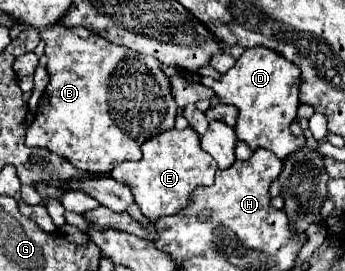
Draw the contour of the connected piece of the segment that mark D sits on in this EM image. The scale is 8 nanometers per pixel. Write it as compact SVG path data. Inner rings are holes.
M250 47L242 53L236 65L222 75L220 81L201 76L200 82L214 89L214 93L220 97L220 103L238 107L238 121L234 131L238 139L250 145L250 149L262 147L284 159L304 145L302 137L294 137L288 129L290 123L296 119L296 109L300 105L300 69L292 61L286 61L272 49Z

